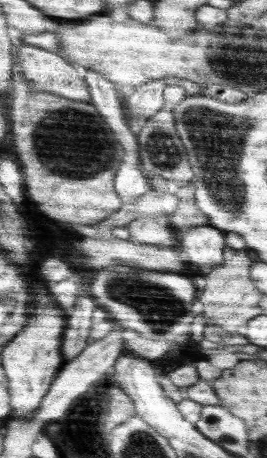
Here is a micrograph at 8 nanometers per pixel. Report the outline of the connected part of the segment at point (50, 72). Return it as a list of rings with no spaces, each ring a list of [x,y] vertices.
[[[22,43],[17,47],[16,63],[34,90],[76,101],[90,101],[86,81],[80,79],[80,73],[72,65],[64,63],[56,53]]]

